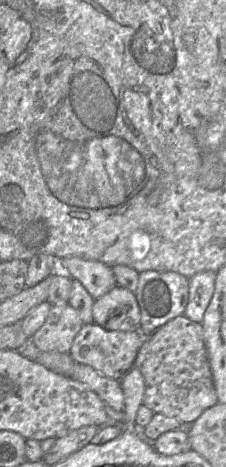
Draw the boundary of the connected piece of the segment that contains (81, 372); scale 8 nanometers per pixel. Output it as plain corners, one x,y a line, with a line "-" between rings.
77,362
70,378
88,386
113,409
124,411
124,394
119,380
108,378
92,367

